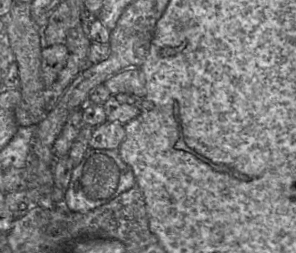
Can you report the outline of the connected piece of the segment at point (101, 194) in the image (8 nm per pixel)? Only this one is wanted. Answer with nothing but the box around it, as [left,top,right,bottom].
[62,147,135,213]

